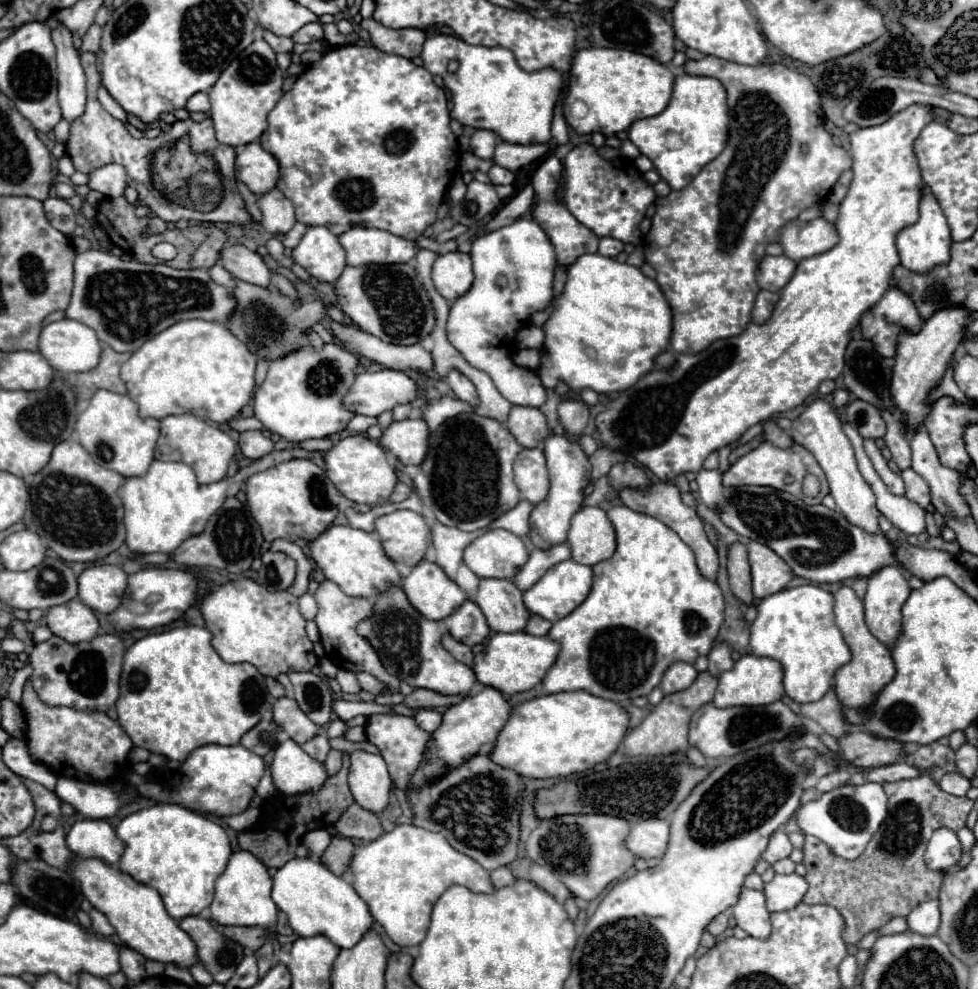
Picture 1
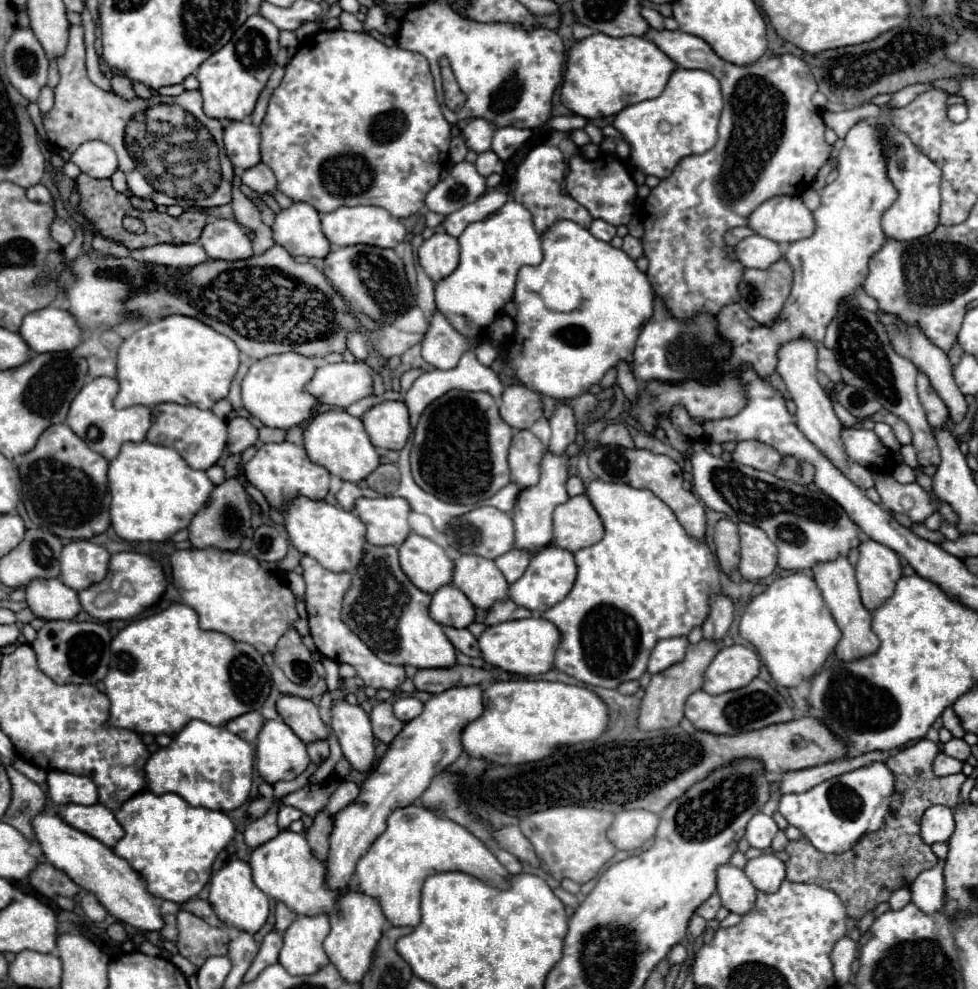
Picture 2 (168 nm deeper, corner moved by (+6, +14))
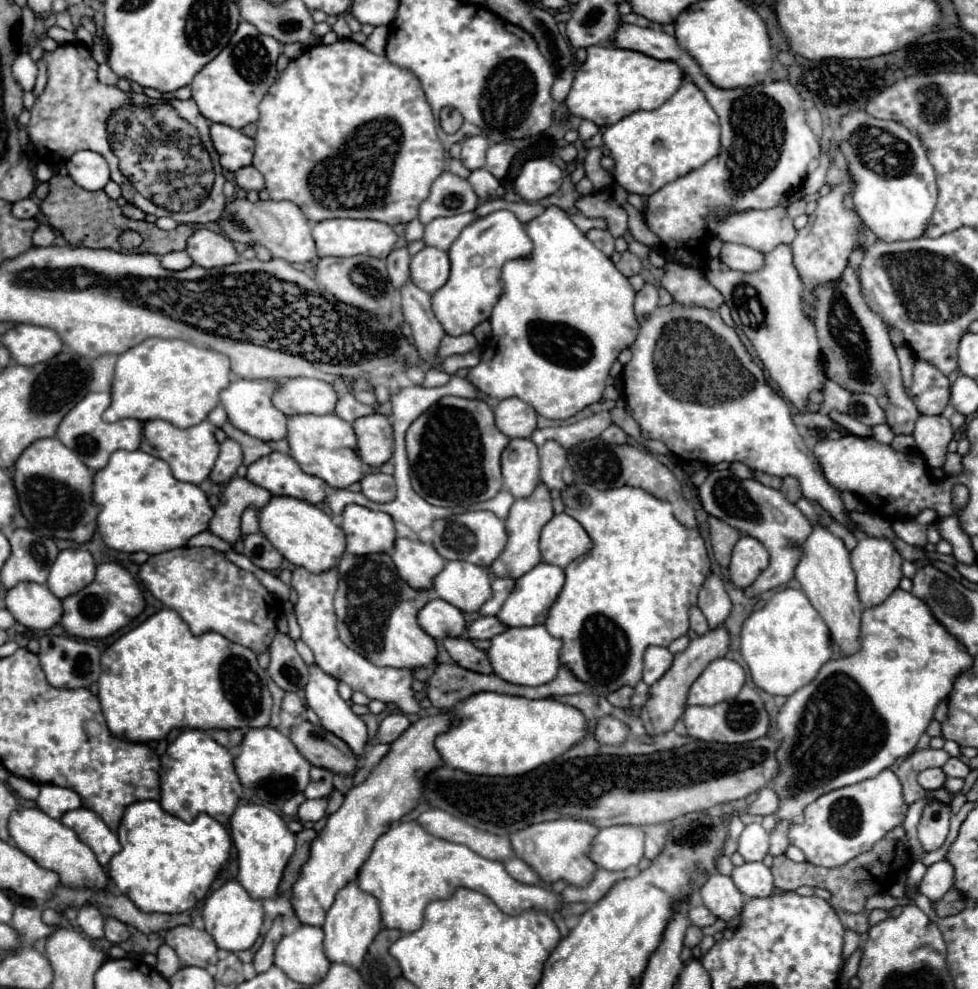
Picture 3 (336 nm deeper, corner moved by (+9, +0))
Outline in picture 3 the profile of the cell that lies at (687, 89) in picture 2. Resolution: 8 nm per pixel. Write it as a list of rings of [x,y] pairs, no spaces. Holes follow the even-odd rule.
[[[683,83],[677,93],[655,111],[635,111],[603,133],[603,143],[615,159],[615,183],[629,193],[653,195],[673,179],[705,165],[719,151],[719,117],[709,105],[705,93]],[[647,167],[649,179],[639,179],[637,169]]]

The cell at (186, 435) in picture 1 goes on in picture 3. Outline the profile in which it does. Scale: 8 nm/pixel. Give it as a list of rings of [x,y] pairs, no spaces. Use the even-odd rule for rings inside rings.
[[[161,419],[145,421],[141,449],[149,455],[155,455],[155,457],[167,461],[173,475],[179,481],[187,481],[187,483],[195,483],[195,485],[203,483],[209,477],[209,473],[217,461],[217,455],[219,455],[219,443],[215,439],[215,425],[209,421],[203,421],[203,423],[187,427],[187,429],[179,429],[179,427],[171,425],[169,421],[161,421]]]

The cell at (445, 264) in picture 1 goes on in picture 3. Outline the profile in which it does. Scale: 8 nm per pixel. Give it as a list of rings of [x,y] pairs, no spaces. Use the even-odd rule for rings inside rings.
[[[423,247],[411,259],[411,281],[427,293],[437,291],[449,279],[449,255],[437,247]]]

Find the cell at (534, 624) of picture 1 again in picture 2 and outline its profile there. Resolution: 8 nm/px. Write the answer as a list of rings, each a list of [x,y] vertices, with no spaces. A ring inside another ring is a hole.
[[[504,599],[504,601],[496,601],[490,609],[488,609],[488,615],[486,615],[486,625],[498,625],[498,623],[504,623],[504,621],[510,621],[510,619],[524,619],[524,617],[530,617],[532,613],[524,607],[518,607],[514,601],[510,599]]]

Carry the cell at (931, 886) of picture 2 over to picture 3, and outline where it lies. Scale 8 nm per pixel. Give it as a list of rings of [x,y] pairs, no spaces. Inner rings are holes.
[[[939,861],[931,865],[919,885],[919,893],[923,893],[931,903],[943,899],[943,895],[953,887],[953,867],[949,861]]]

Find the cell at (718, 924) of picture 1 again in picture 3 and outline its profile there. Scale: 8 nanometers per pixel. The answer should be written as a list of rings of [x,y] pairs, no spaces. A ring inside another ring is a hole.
[[[697,903],[697,905],[693,905],[693,907],[689,909],[689,923],[691,923],[691,925],[709,927],[709,925],[715,923],[715,919],[717,919],[717,917],[715,917],[705,905],[701,905],[701,903]]]

